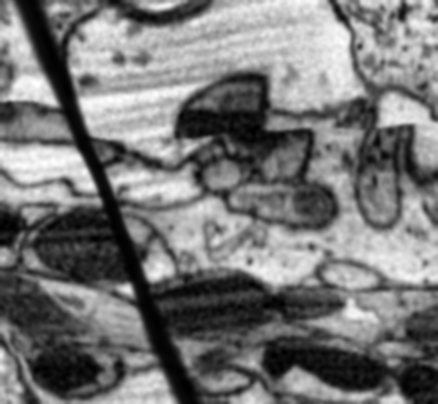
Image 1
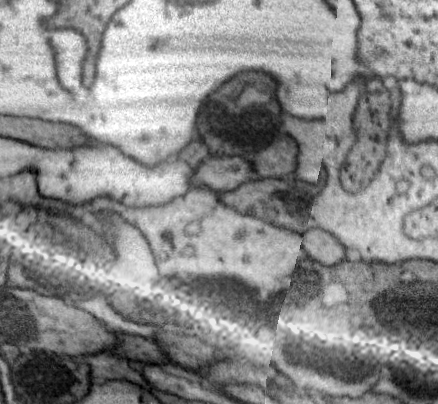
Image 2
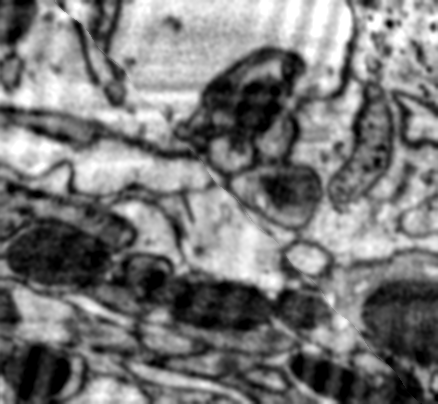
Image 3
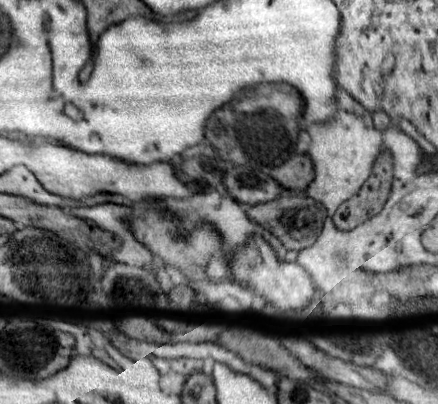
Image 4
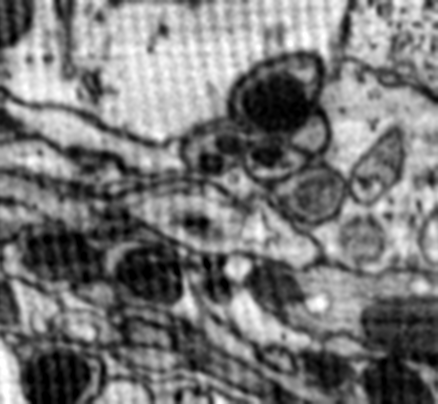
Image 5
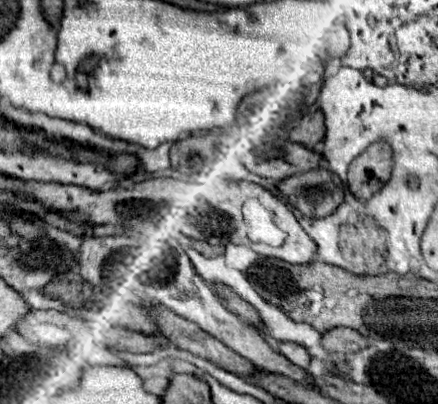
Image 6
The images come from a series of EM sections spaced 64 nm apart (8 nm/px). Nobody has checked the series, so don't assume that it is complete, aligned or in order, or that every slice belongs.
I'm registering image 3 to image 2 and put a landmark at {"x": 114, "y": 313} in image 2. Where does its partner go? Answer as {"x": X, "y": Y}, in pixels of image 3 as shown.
{"x": 109, "y": 307}

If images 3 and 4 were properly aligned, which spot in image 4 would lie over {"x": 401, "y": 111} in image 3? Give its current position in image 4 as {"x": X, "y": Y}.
{"x": 406, "y": 150}

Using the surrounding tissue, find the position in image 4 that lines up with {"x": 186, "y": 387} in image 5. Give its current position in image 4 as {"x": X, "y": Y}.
{"x": 190, "y": 363}

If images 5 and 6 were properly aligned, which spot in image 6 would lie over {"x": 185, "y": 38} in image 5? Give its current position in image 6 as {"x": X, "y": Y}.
{"x": 189, "y": 47}

